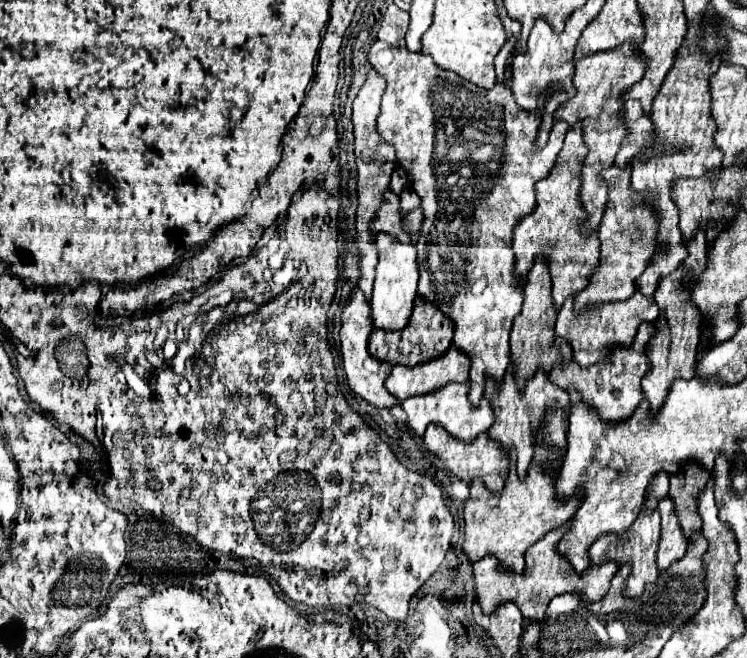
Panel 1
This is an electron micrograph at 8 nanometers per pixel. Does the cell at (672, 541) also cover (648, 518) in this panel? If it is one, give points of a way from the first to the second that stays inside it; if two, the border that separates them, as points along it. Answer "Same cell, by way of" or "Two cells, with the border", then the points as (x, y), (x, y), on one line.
Two cells, with the border (659, 573), (656, 560), (657, 549), (661, 534), (661, 516), (658, 512), (657, 507), (658, 502), (662, 498), (668, 496)

